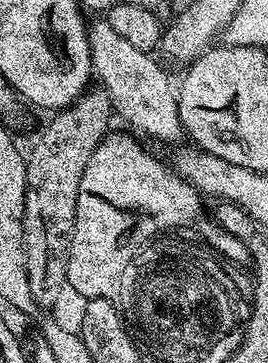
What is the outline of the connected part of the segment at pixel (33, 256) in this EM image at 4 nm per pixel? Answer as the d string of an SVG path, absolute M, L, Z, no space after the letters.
M90 87L81 94L79 100L73 102L68 109L63 109L52 114L53 117L49 121L49 126L41 133L41 138L33 145L33 150L28 151L27 160L25 162L26 167L26 199L23 200L23 241L22 249L26 256L26 271L28 286L31 289L31 299L42 310L49 311L53 304L61 297L61 292L66 292L67 282L65 276L67 275L67 259L69 258L69 240L73 237L73 228L75 227L75 207L77 206L77 200L79 199L79 179L83 179L83 171L87 167L87 163L91 159L91 155L95 151L95 147L104 137L110 132L111 126L109 126L109 120L114 120L115 114L111 99L108 97L108 91L102 87Z

